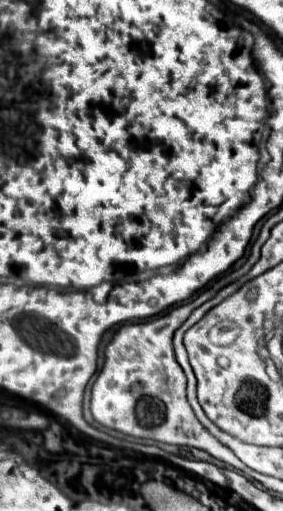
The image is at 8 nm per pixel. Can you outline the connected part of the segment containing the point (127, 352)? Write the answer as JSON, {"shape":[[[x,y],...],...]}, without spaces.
{"shape":[[[201,297],[179,305],[171,309],[169,313],[149,319],[143,323],[127,323],[123,325],[113,341],[105,349],[105,365],[93,383],[93,399],[91,399],[91,413],[93,417],[107,429],[139,437],[139,439],[151,439],[159,443],[171,443],[171,445],[187,445],[187,447],[197,447],[201,449],[201,423],[193,415],[193,409],[187,403],[185,397],[185,373],[181,371],[181,365],[175,361],[175,351],[173,351],[173,333],[181,327],[181,323],[191,315],[191,311],[201,305]]]}

